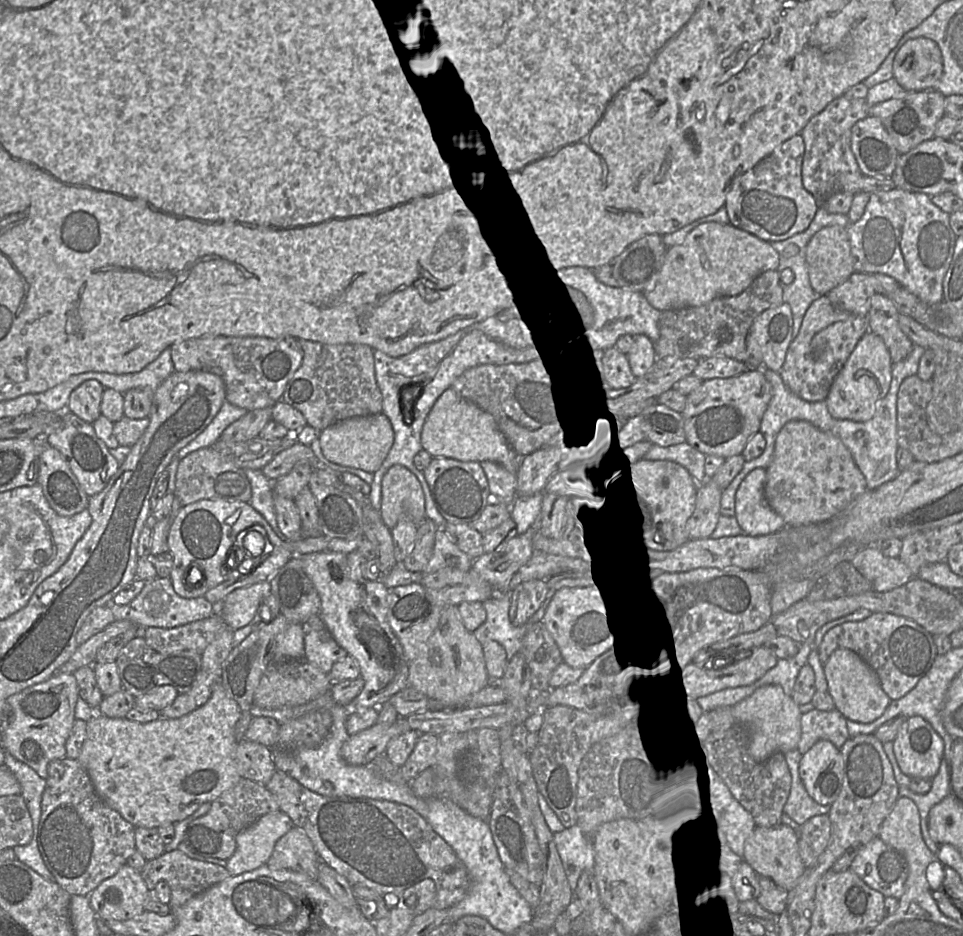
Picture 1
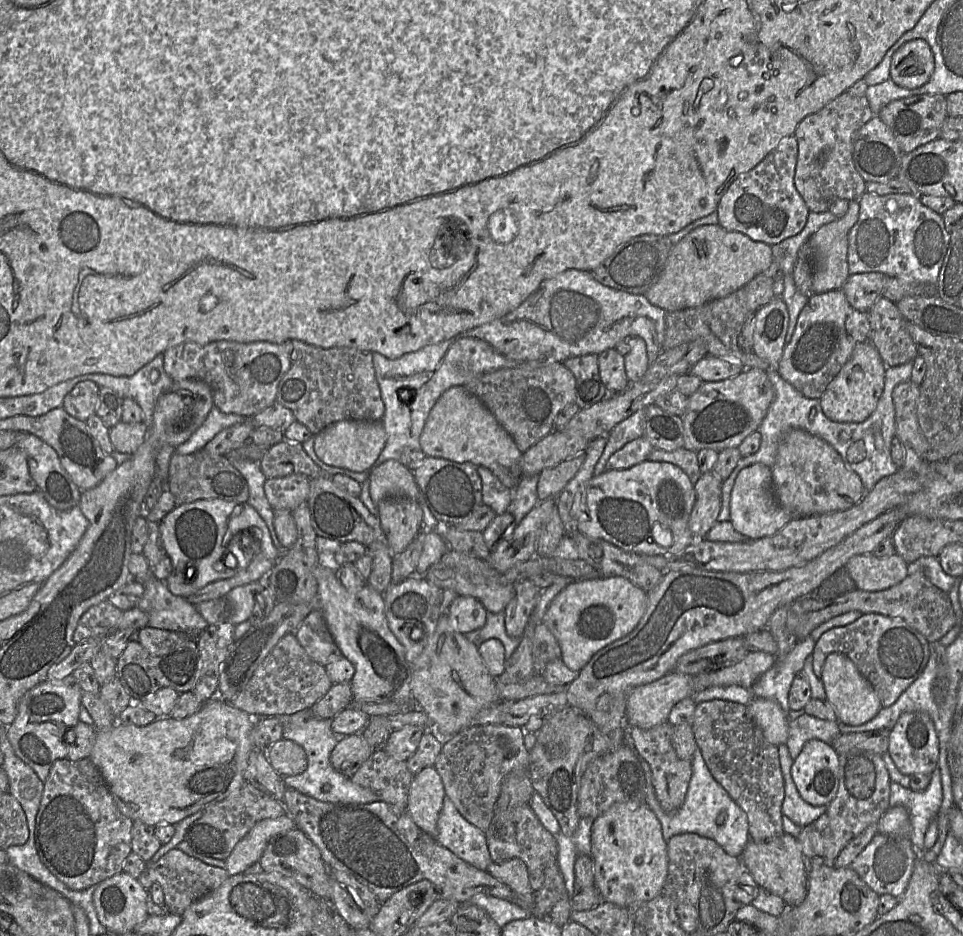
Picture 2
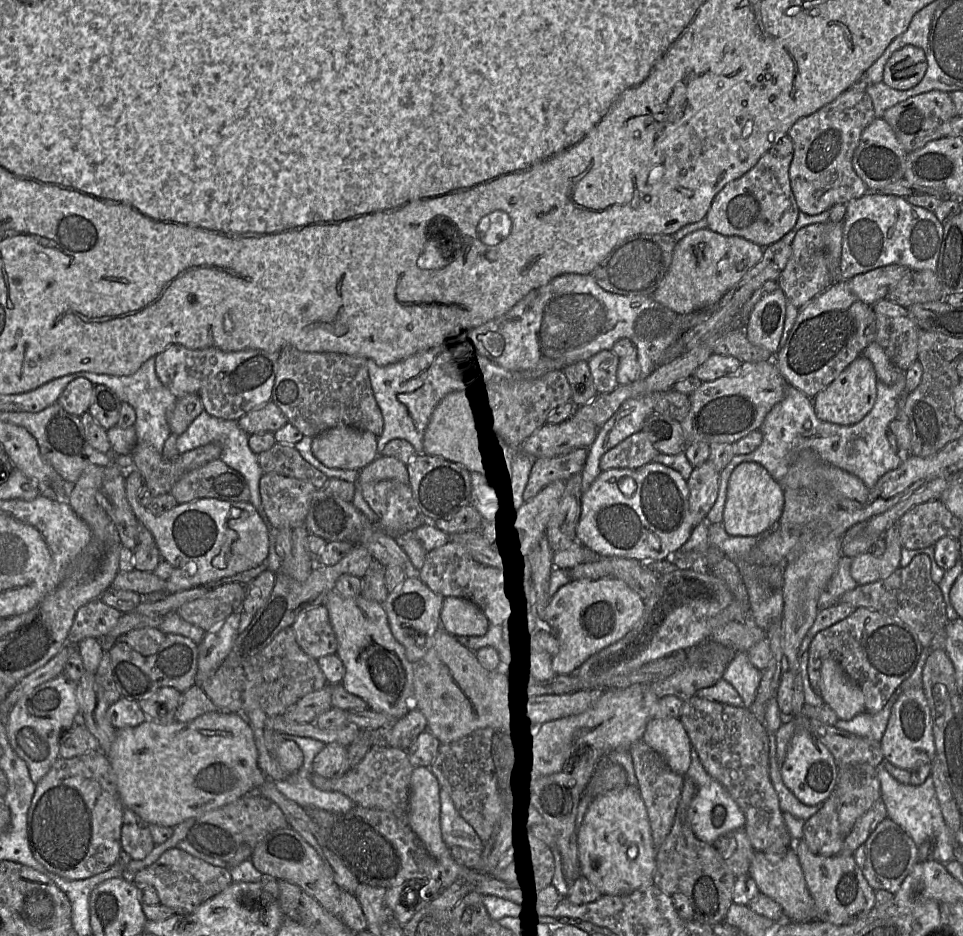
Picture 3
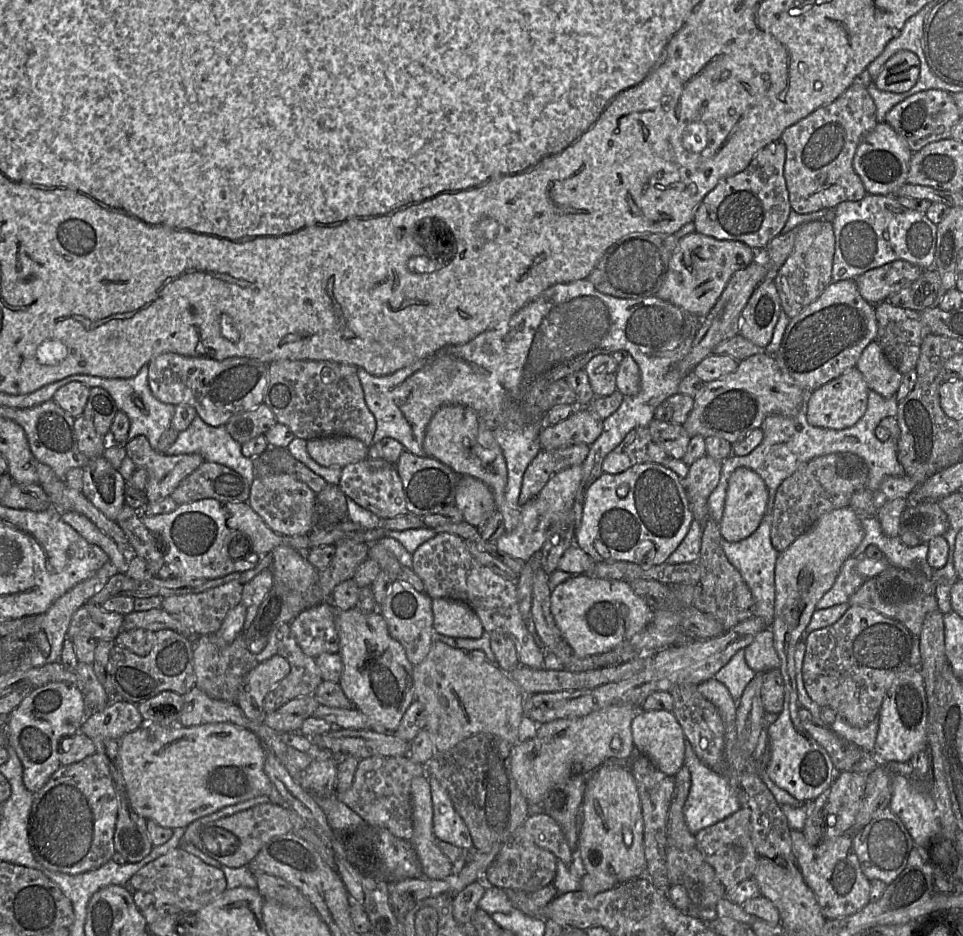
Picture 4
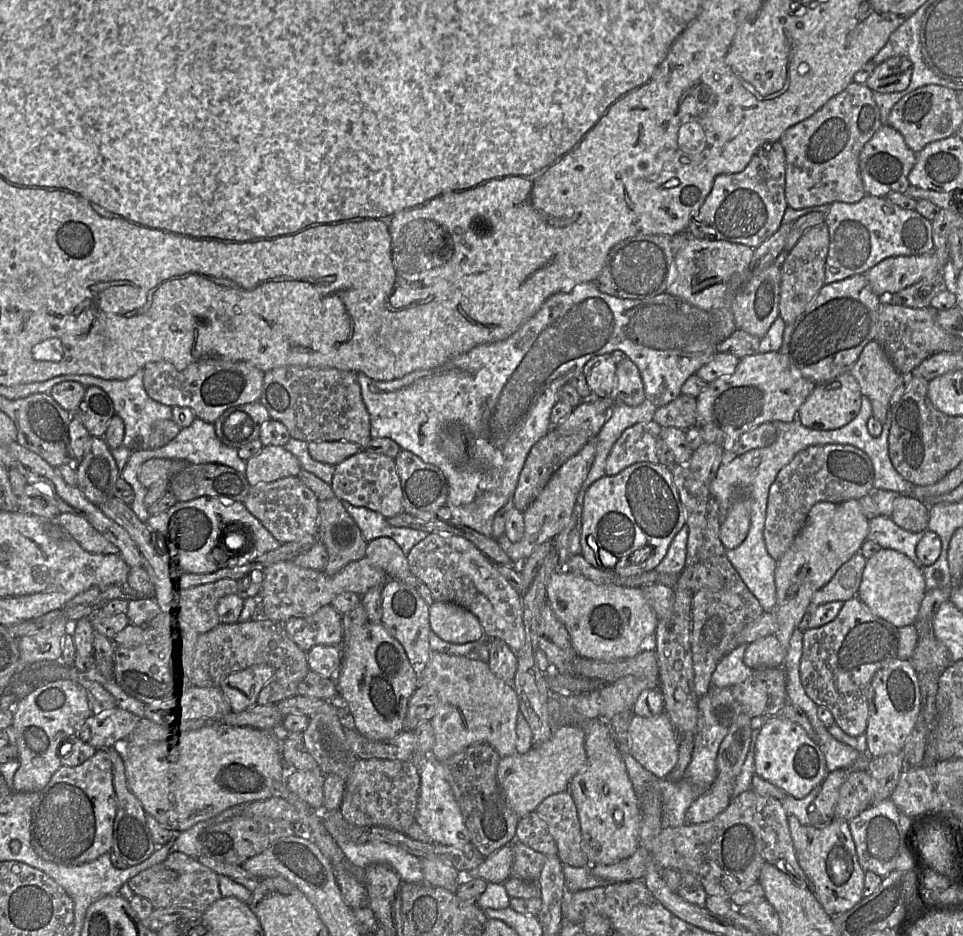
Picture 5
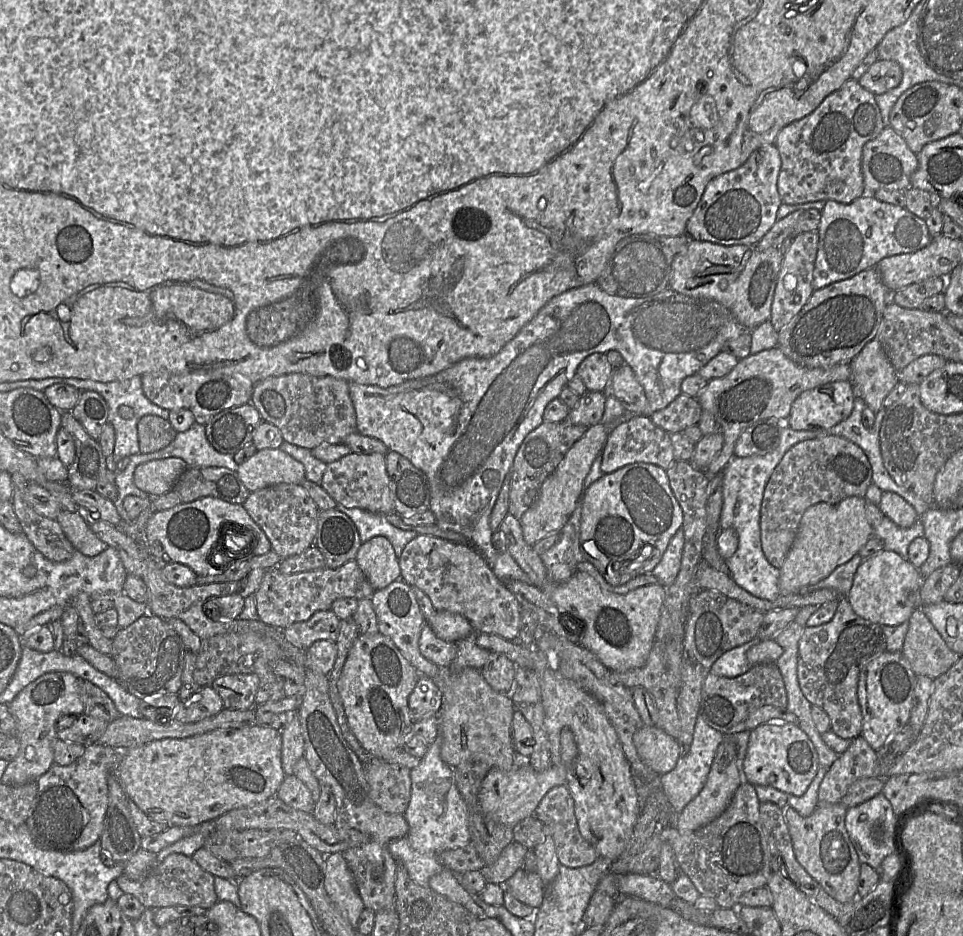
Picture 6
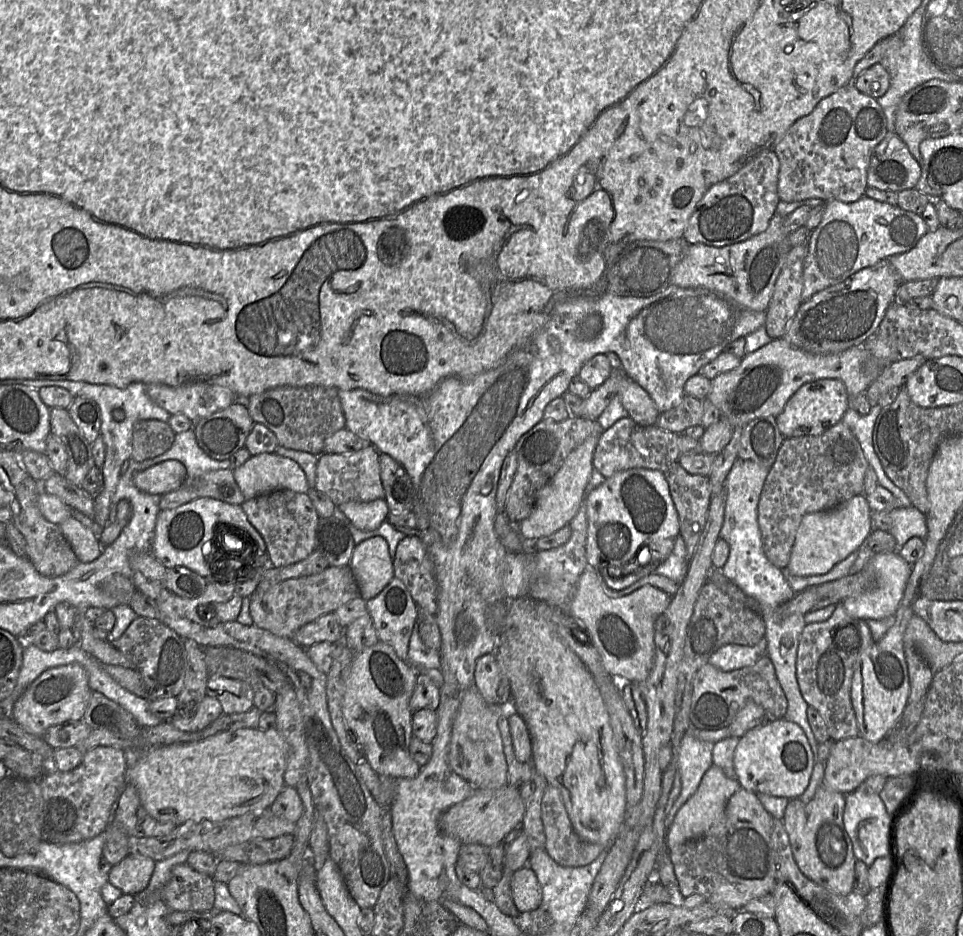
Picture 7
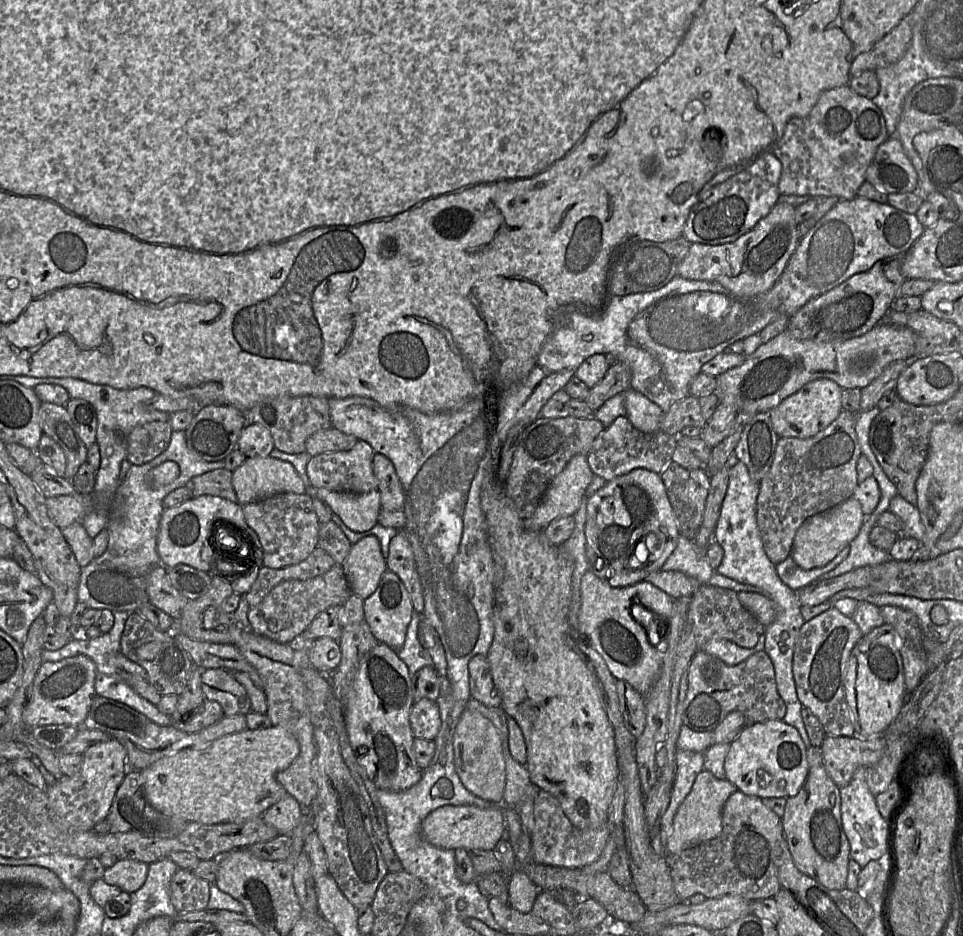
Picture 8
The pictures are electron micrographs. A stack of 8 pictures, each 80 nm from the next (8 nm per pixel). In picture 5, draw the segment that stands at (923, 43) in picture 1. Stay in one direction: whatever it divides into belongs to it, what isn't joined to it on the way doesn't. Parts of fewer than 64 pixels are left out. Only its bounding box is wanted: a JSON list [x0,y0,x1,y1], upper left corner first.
[865,56,911,92]

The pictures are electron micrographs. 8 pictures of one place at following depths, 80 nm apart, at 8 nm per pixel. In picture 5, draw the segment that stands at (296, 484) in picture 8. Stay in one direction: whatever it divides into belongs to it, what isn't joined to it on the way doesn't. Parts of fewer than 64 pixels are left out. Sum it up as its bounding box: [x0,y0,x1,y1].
[245,446,302,486]

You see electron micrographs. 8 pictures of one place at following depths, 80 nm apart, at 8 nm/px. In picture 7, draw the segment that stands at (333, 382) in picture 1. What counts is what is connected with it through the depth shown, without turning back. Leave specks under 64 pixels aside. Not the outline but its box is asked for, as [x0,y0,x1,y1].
[245,386,345,456]

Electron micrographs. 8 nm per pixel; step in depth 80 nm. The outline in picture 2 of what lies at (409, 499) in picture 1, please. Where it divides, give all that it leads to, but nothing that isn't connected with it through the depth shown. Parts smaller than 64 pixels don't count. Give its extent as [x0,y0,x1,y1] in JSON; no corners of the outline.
[369,460,419,505]

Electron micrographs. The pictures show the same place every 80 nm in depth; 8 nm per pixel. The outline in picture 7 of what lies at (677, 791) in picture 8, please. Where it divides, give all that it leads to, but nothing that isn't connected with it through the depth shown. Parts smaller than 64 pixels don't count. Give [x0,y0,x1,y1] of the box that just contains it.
[666,728,714,826]

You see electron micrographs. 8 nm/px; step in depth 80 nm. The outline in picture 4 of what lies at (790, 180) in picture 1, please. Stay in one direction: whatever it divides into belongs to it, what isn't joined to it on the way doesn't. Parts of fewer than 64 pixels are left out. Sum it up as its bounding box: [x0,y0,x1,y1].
[693,138,792,251]

